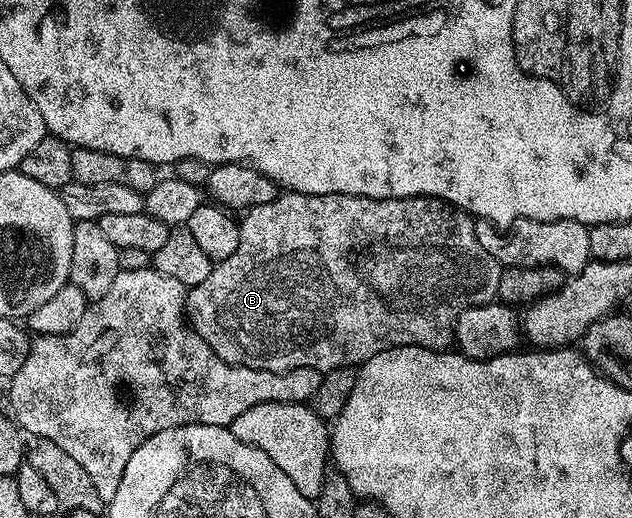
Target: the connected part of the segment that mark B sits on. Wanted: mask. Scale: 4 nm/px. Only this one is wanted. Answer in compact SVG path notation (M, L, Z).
M291 192L281 193L270 204L258 204L253 210L247 211L239 219L240 239L238 248L231 256L226 256L226 260L215 263L206 280L202 284L191 287L186 294L186 317L198 336L206 340L206 344L212 351L219 356L222 361L231 366L245 366L246 368L258 368L259 370L269 370L270 372L282 372L283 370L293 370L294 368L314 368L321 372L338 369L340 367L359 367L361 364L368 362L370 356L374 356L383 350L393 350L395 346L425 346L428 350L447 351L454 342L454 331L456 329L456 317L462 311L471 306L484 306L487 302L497 301L500 293L500 272L501 264L478 244L476 235L476 222L473 215L467 210L461 210L459 206L452 205L451 202L441 202L439 198L359 198L353 194L293 194Z

